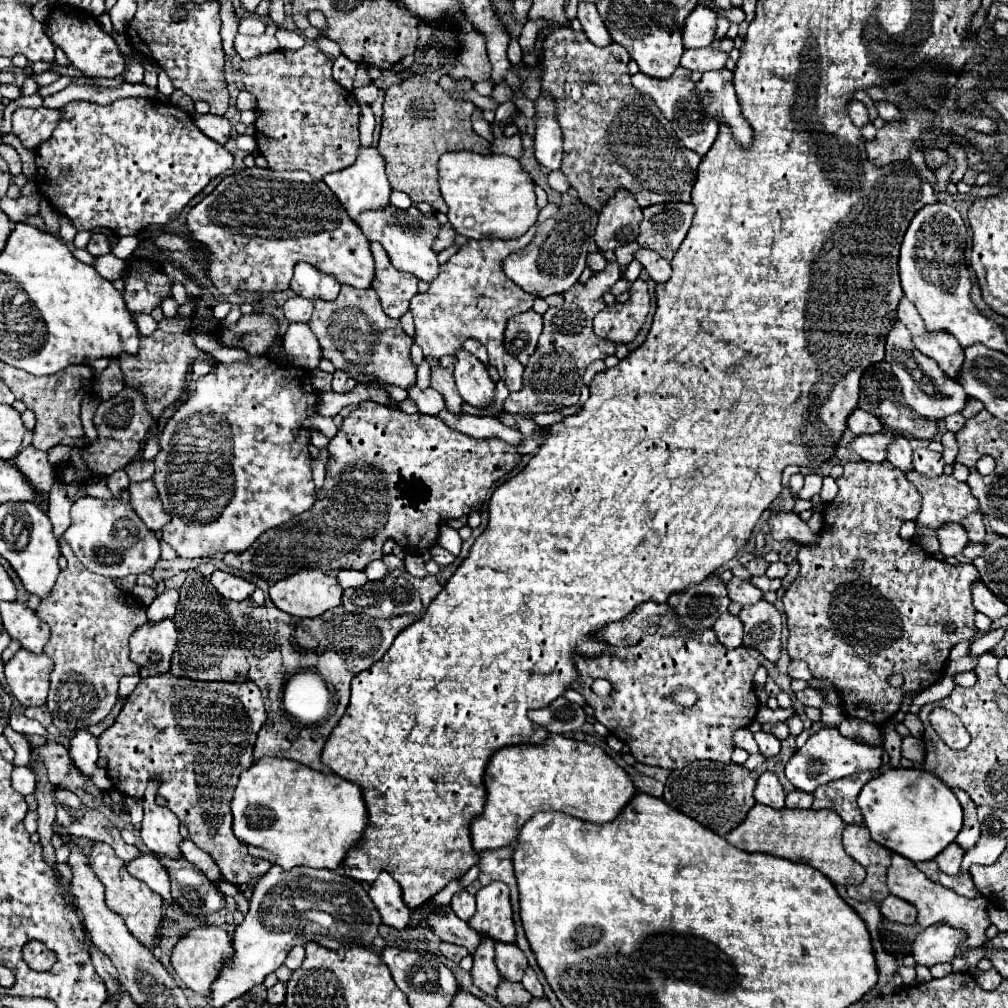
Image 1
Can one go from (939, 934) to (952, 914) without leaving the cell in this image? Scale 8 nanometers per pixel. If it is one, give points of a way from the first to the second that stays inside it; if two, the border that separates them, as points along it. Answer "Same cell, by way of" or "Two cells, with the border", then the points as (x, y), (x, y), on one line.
Two cells, with the border (921, 930), (938, 923), (946, 923), (946, 925), (950, 925), (954, 929), (965, 932), (966, 938), (961, 942), (961, 946), (959, 946), (954, 958)

